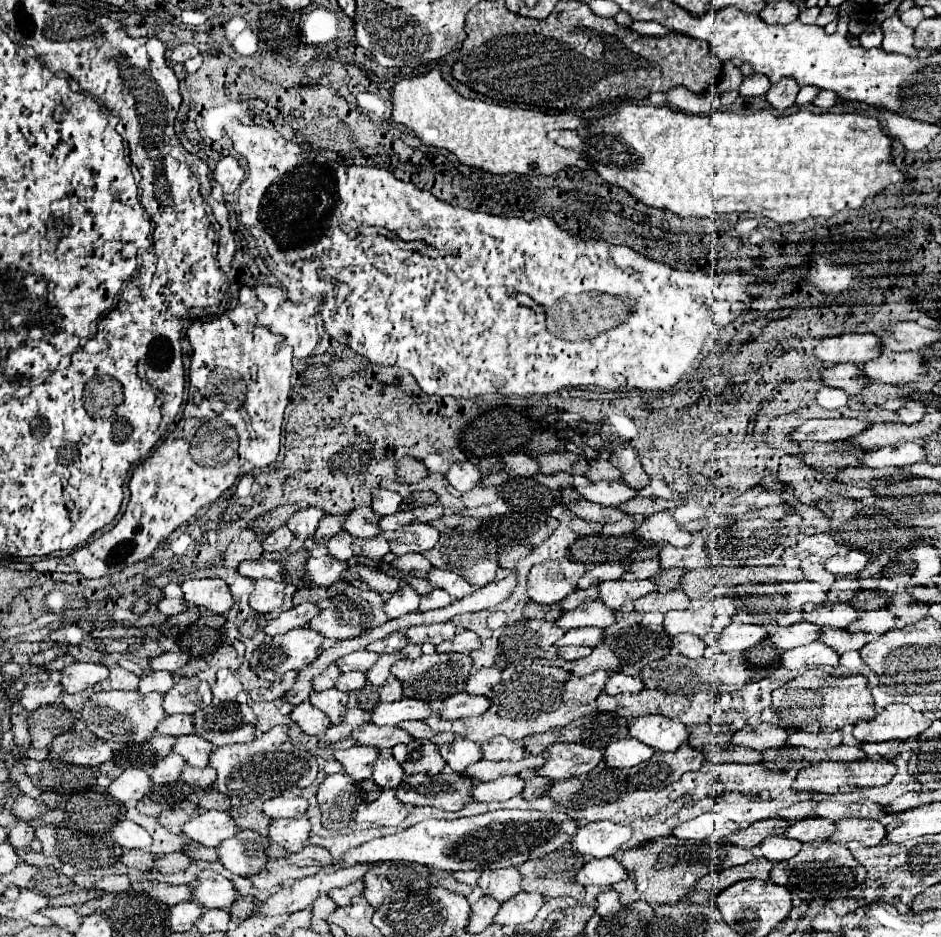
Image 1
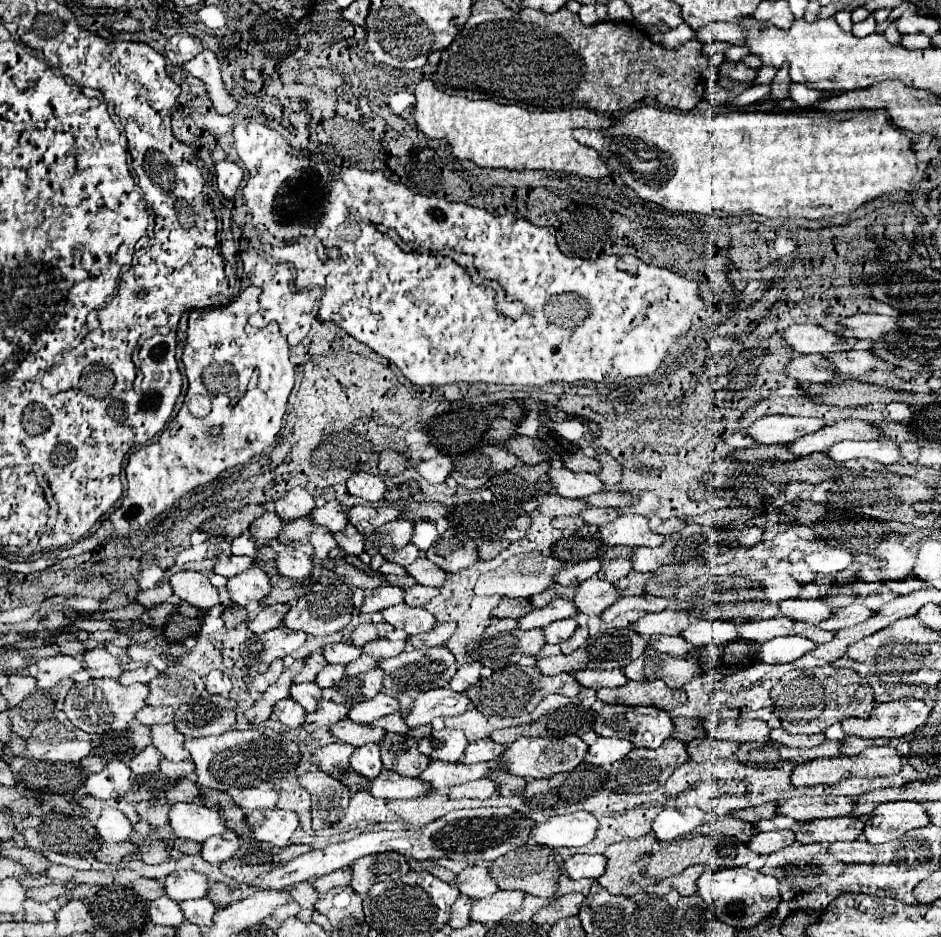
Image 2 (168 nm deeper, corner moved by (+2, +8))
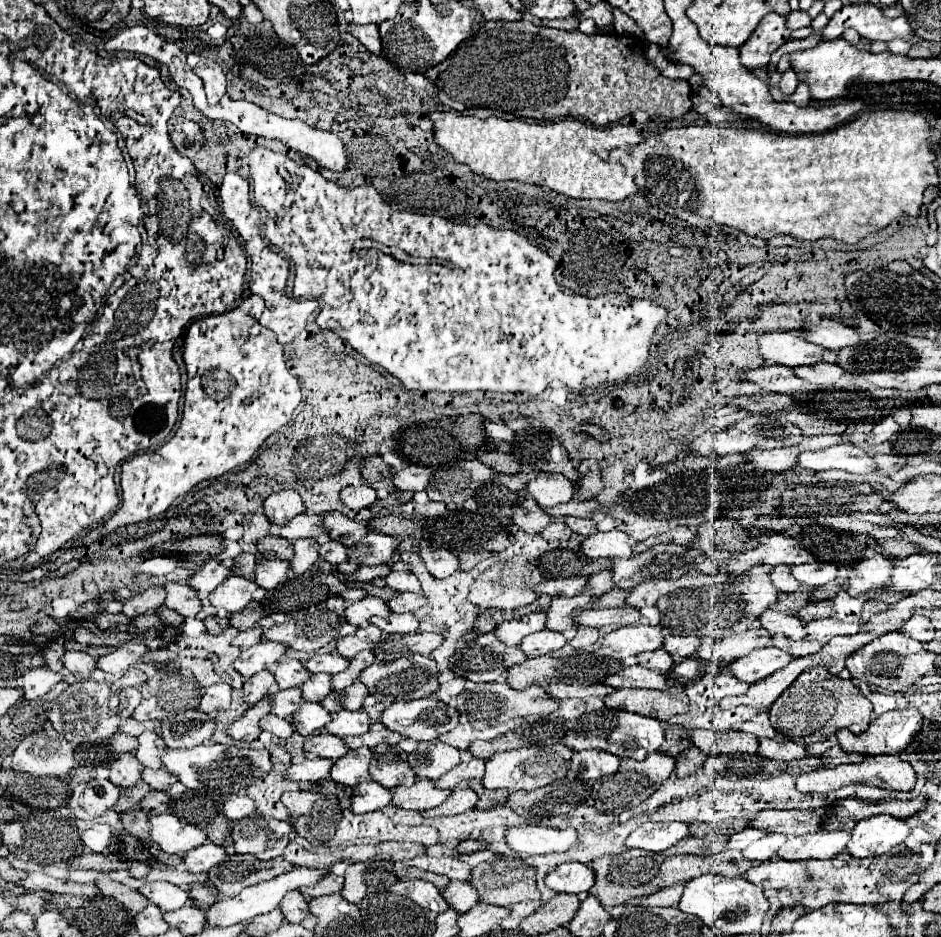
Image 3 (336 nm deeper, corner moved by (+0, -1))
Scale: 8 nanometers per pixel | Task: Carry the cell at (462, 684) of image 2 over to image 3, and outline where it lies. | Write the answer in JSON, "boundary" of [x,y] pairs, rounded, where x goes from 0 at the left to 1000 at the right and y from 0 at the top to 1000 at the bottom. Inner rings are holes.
{"boundary":[[[485,724],[485,726],[478,726],[478,728],[472,728],[468,730],[468,734],[463,736],[463,743],[474,749],[474,751],[482,751],[485,743],[495,734],[495,724]]]}

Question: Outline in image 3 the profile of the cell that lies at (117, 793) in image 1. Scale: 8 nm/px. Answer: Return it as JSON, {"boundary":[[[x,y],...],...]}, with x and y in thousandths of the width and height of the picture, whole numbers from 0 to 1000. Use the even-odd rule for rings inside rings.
{"boundary":[[[102,830],[91,837],[79,837],[72,862],[79,864],[81,873],[98,875],[108,867],[121,862],[128,852],[128,841],[121,839],[115,830]]]}

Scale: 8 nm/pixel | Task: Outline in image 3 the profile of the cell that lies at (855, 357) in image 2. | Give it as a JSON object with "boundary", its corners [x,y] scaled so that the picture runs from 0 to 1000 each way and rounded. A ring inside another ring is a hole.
{"boundary":[[[869,386],[865,391],[850,391],[846,393],[846,399],[871,414],[884,414],[899,397],[891,393],[891,388],[880,388],[880,386]]]}

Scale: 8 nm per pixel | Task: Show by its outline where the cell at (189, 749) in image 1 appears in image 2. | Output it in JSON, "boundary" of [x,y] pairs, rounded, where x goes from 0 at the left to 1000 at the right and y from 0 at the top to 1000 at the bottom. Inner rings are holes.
{"boundary":[[[162,774],[159,776],[162,782],[162,795],[172,804],[174,810],[179,812],[196,812],[200,810],[200,804],[196,804],[196,787],[191,787],[191,782],[187,782],[185,774]]]}

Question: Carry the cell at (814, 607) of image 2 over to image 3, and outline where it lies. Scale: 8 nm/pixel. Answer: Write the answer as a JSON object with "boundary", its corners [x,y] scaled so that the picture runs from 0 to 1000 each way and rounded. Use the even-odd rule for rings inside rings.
{"boundary":[[[827,655],[825,657],[825,668],[820,668],[820,677],[833,677],[842,683],[852,683],[857,679],[854,672],[854,664],[848,657],[835,657],[835,655]]]}

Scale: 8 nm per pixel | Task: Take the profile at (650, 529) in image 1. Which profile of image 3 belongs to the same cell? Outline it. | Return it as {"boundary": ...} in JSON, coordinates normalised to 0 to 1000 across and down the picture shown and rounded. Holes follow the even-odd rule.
{"boundary":[[[661,566],[633,568],[618,578],[618,589],[627,596],[670,596],[674,593],[674,581]]]}

